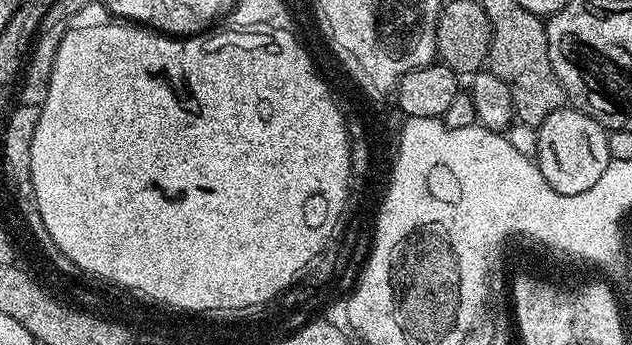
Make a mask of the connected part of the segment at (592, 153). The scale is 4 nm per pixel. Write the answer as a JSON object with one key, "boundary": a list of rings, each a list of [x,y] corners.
{"boundary":[[[561,108],[550,112],[550,116],[546,116],[544,123],[537,129],[534,155],[546,184],[550,184],[554,192],[562,192],[566,196],[578,196],[578,192],[594,188],[612,161],[608,136],[609,131],[605,127],[578,109]]]}

